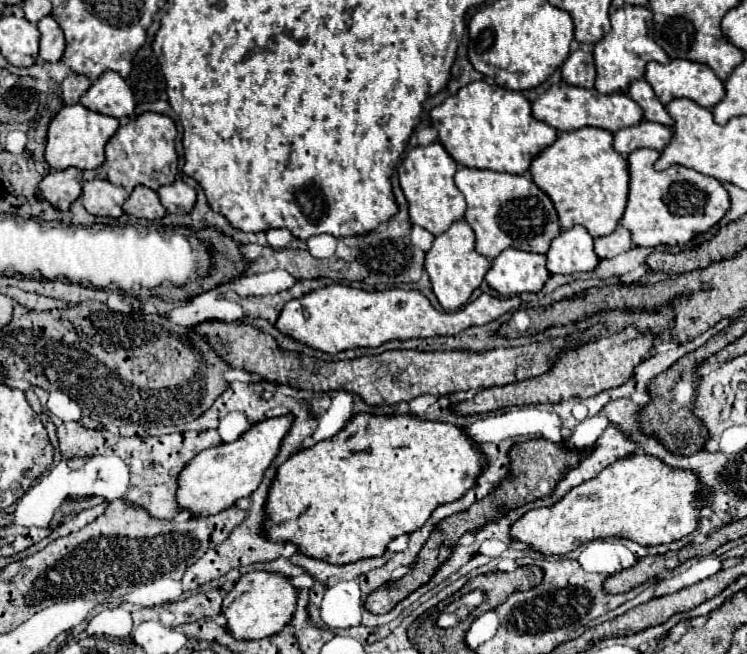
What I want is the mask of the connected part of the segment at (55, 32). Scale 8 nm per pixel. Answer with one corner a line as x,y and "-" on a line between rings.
48,15
38,23
38,29
42,33
40,39
40,59
48,63
58,63
64,55
64,33
58,27
58,23

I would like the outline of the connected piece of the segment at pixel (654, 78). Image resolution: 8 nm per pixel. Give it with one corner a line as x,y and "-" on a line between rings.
672,59
666,65
648,63
644,79
652,85
656,97
660,99
662,105
670,103
672,99
688,97
694,103
698,103
700,107
710,109
710,107
714,107
714,103
718,103
718,99
722,99
722,81
714,75
714,71
710,71
710,67
706,67
702,63
694,63
688,59

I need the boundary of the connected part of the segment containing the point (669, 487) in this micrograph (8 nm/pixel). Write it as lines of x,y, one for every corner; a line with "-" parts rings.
634,453
632,457
624,457
624,459
618,459
616,463
612,463
598,477
574,487
554,507
542,507
542,509
528,511
522,519
518,519
514,523
510,533
516,541
530,543
534,551
540,551
546,555
564,555
564,553
574,551
576,547
584,545
586,541
592,541
598,537
614,537
614,535
632,539
644,547
672,543
672,541
678,541
698,529
700,503
704,501
704,497
706,497
706,493
700,487
700,479
696,473
684,471
684,469
674,469
654,455

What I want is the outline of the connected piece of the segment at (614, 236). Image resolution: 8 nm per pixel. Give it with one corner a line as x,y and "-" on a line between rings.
616,227
616,231
612,231
610,235
604,235
604,237
598,237
594,239
594,251
600,259
606,259
606,257
616,257
628,249
632,249
634,243
630,239
630,231
626,231
624,227

